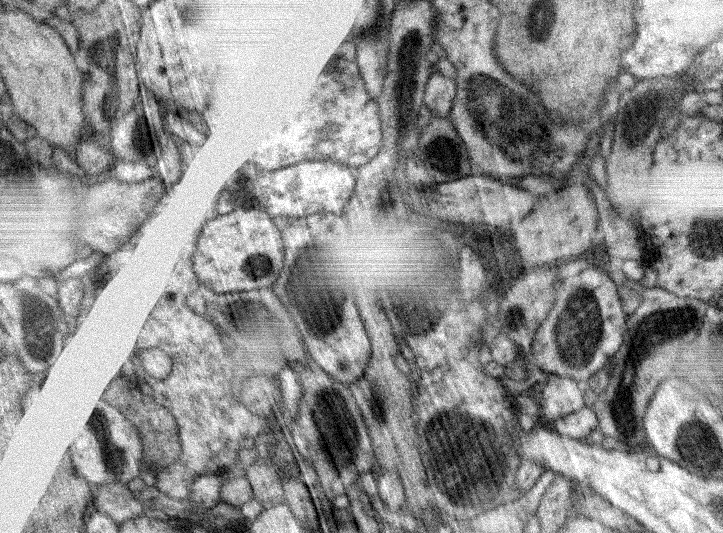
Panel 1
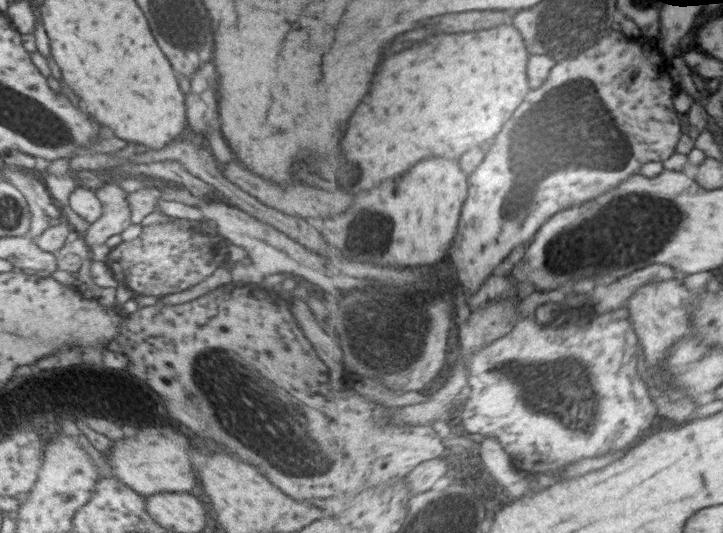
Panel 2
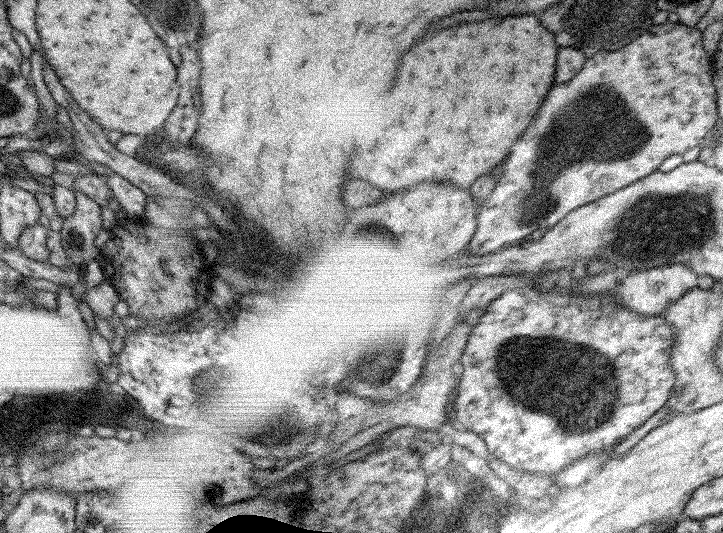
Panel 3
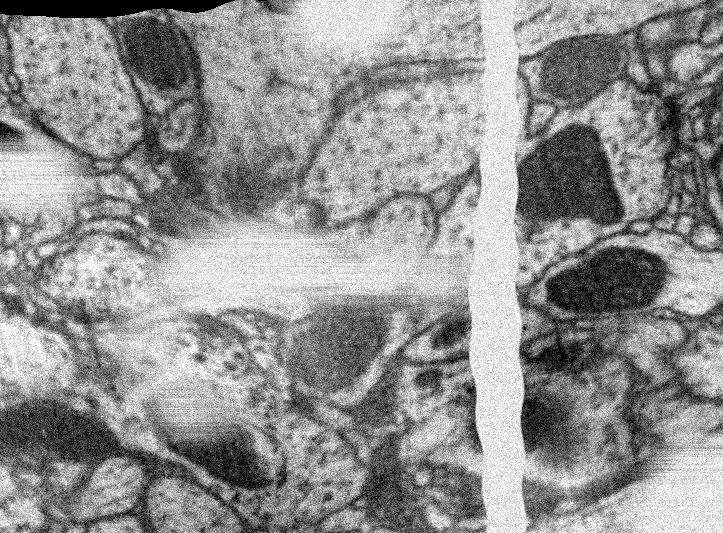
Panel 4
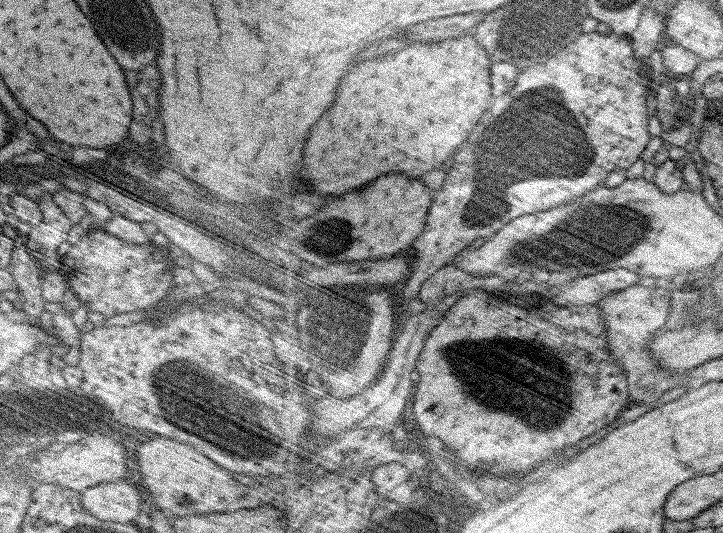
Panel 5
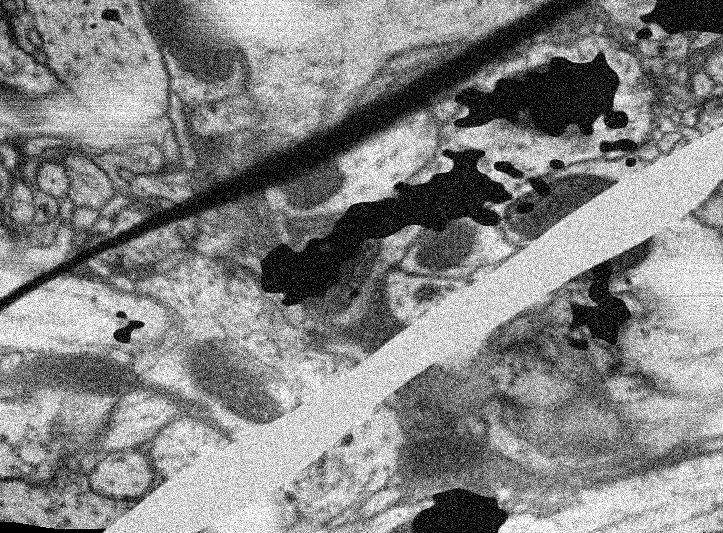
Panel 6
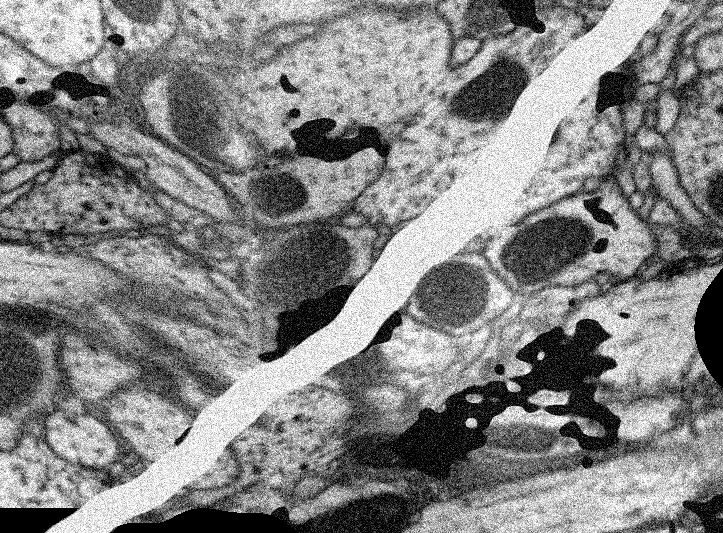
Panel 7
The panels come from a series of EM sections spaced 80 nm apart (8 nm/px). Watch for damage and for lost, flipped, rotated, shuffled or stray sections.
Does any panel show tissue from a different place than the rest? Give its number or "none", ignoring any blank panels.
1

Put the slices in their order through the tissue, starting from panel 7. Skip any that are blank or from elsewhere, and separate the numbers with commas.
7, 6, 4, 2, 5, 3

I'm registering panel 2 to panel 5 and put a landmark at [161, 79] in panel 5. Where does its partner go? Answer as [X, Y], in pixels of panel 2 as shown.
[206, 73]

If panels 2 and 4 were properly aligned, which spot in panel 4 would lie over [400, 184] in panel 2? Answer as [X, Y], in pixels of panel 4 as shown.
[368, 229]

